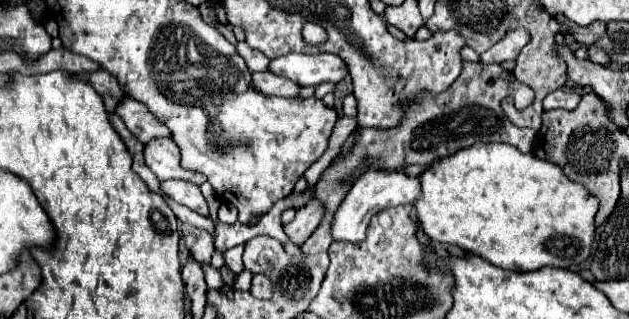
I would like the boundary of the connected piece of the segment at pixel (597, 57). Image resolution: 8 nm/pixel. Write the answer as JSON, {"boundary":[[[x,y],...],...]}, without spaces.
{"boundary":[[[589,45],[589,47],[587,47],[587,57],[589,57],[593,63],[599,63],[599,65],[603,65],[603,67],[607,67],[607,65],[611,63],[609,53],[607,53],[605,49],[597,47],[597,45]]]}

